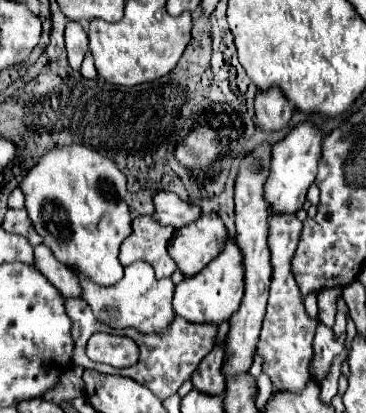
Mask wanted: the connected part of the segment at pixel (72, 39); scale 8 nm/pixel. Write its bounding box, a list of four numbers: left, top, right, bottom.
[65,21,89,71]

